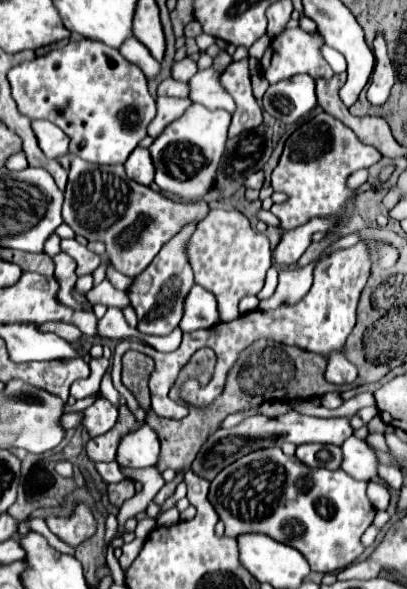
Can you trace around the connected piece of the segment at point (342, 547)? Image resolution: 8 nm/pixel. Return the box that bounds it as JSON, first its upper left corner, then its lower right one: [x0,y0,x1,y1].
[209,448,375,572]

